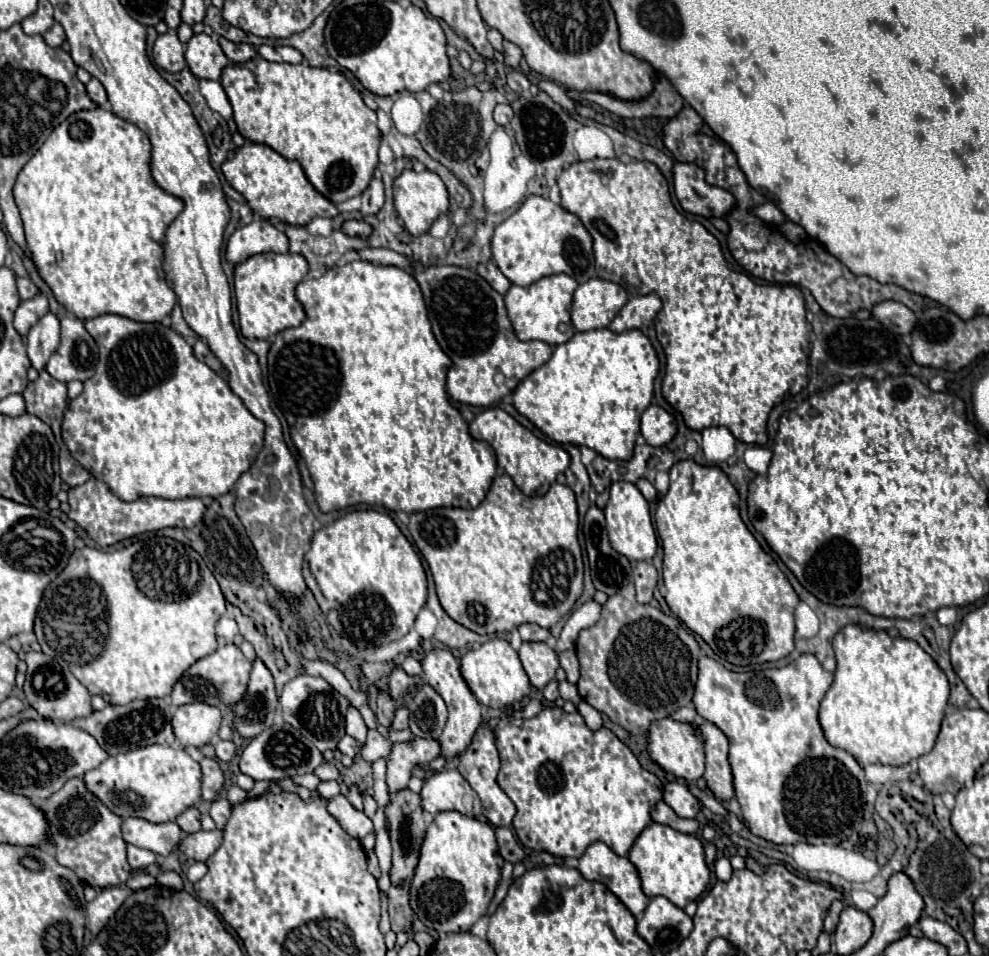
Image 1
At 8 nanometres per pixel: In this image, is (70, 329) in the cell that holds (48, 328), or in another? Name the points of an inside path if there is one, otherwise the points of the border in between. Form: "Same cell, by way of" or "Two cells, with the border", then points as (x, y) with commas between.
Two cells, with the border (45, 369), (47, 367), (47, 364), (49, 363), (49, 360), (51, 359), (51, 356), (55, 353), (55, 350), (57, 350), (60, 344), (60, 320)

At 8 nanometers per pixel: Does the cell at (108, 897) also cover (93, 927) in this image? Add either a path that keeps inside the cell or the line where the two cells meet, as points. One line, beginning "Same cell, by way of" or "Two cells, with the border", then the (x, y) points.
Same cell, by way of (95, 906)

